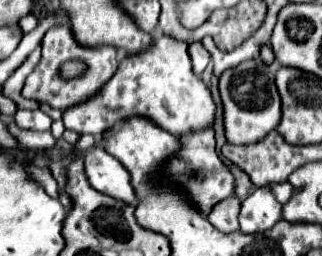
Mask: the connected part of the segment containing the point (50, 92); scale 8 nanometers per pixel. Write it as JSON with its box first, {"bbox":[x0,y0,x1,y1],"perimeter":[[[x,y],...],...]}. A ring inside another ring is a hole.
{"bbox":[22,24,116,110],"perimeter":[[[58,24],[54,28],[50,28],[44,38],[42,38],[42,58],[38,62],[38,66],[34,68],[34,72],[26,78],[26,84],[22,88],[22,94],[26,98],[34,98],[38,102],[46,102],[52,108],[60,108],[66,110],[78,102],[88,100],[90,96],[94,96],[116,72],[116,50],[112,46],[104,46],[104,48],[82,48],[76,44],[74,34],[70,30],[70,26],[66,24]],[[68,60],[80,60],[88,66],[86,72],[82,72],[80,76],[66,80],[60,76],[60,66]]]}

